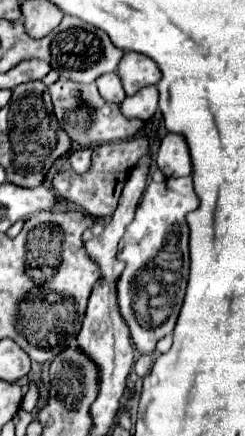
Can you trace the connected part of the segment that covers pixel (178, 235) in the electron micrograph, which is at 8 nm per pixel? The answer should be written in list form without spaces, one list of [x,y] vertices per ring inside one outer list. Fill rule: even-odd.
[[[180,177],[180,179],[166,179],[164,183],[150,183],[140,199],[140,205],[136,209],[134,221],[128,225],[124,237],[118,245],[118,261],[124,261],[124,271],[118,277],[116,283],[116,295],[118,295],[118,309],[122,319],[126,321],[130,329],[130,337],[136,345],[136,349],[142,355],[152,355],[156,351],[156,343],[172,333],[184,289],[186,289],[186,271],[188,267],[188,225],[186,225],[186,213],[194,211],[198,207],[198,199],[192,187],[192,177]],[[158,275],[174,275],[174,283],[166,285],[166,289],[154,291],[154,285],[160,285],[156,279]],[[152,297],[152,301],[150,301]],[[144,301],[148,311],[144,311]]]

